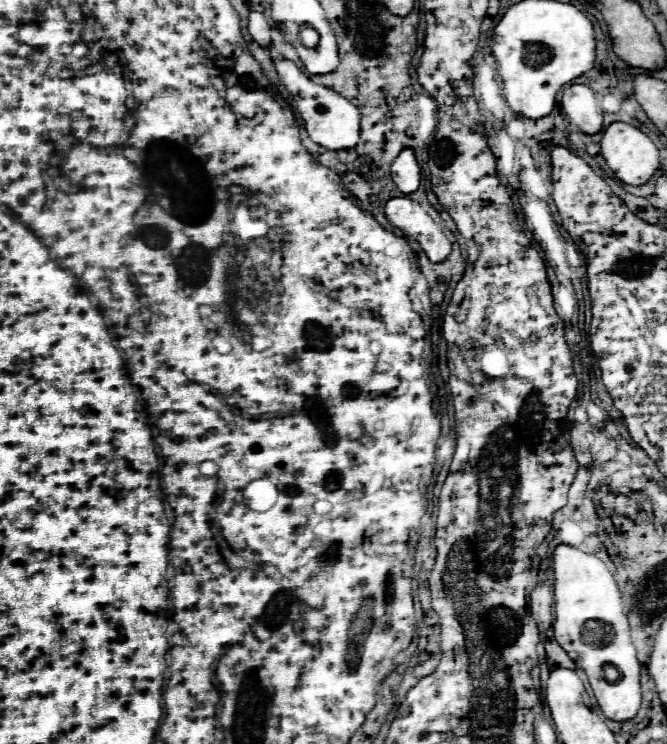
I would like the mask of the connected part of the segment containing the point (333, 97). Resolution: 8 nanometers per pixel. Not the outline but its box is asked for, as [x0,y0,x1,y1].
[274,59,360,151]

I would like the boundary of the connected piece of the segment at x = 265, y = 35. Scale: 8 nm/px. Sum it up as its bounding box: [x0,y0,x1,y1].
[248,11,272,47]

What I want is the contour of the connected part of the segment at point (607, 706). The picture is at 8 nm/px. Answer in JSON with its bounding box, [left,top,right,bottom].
[552,545,640,721]

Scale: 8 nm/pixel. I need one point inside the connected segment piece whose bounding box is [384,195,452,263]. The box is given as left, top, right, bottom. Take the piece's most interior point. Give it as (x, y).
(405, 213)

